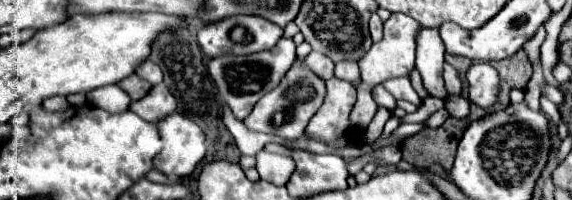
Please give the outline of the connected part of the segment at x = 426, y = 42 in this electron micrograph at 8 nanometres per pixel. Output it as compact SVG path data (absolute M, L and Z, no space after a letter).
M421 28L417 32L417 60L415 66L421 72L423 84L431 96L445 98L445 86L443 86L443 60L445 58L445 46L439 36L439 28Z

